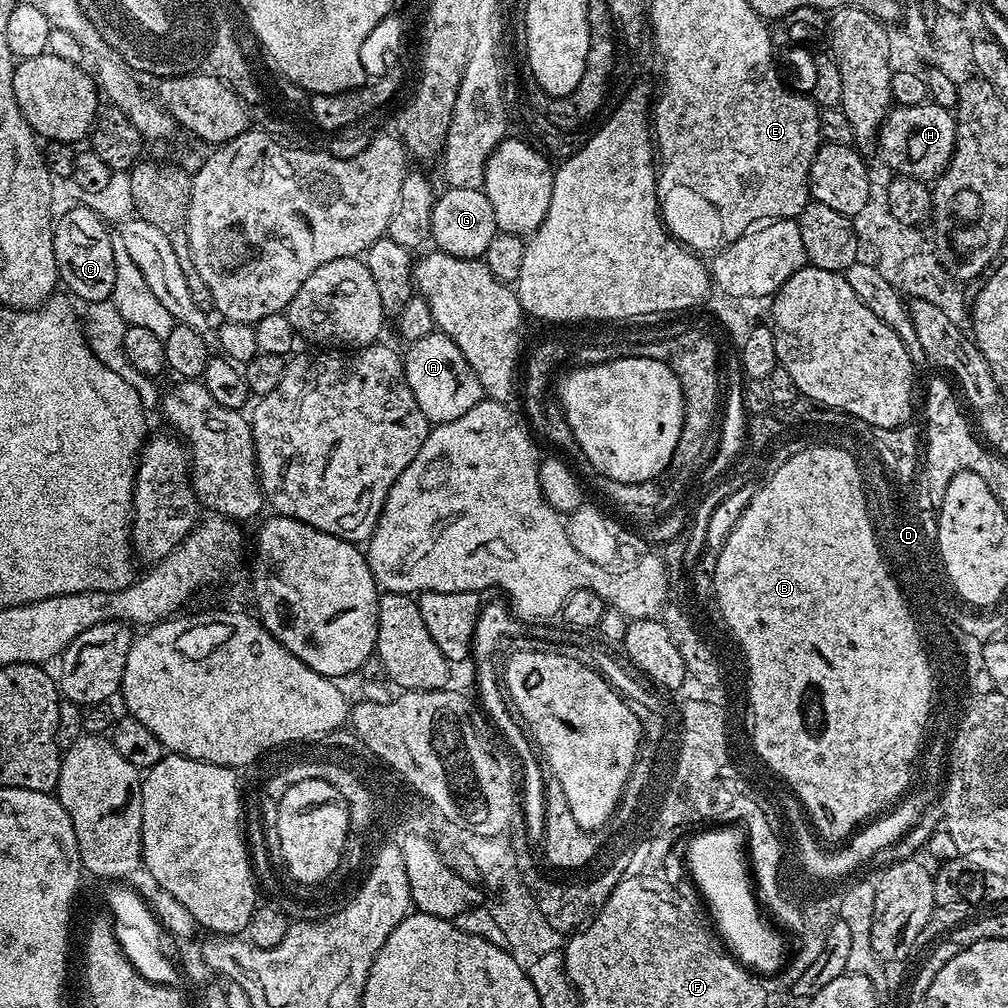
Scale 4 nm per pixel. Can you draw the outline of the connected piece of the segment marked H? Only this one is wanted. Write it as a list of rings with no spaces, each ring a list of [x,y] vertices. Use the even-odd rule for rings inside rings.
[[[931,102],[918,106],[897,105],[888,113],[880,129],[878,152],[897,175],[932,180],[939,176],[956,149],[955,115]]]

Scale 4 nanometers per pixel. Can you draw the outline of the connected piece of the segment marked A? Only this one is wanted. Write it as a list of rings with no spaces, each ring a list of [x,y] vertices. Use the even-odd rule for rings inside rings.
[[[437,330],[426,334],[426,338],[418,338],[418,342],[407,345],[406,351],[402,356],[406,382],[429,425],[454,422],[454,418],[462,418],[466,410],[474,410],[474,406],[485,399],[478,374],[474,374],[462,350],[454,346],[445,332]]]

